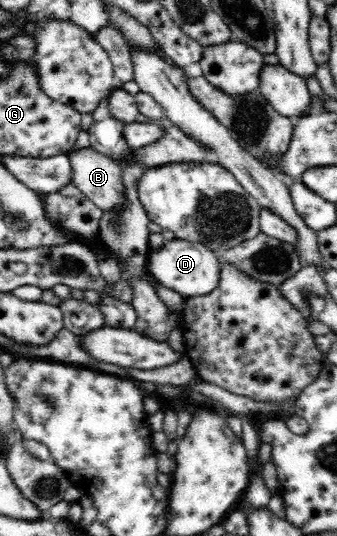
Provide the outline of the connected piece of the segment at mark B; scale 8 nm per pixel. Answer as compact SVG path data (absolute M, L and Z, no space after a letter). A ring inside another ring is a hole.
M91 145L74 148L67 153L72 178L79 188L98 208L118 208L122 199L121 167L109 156L94 150Z

